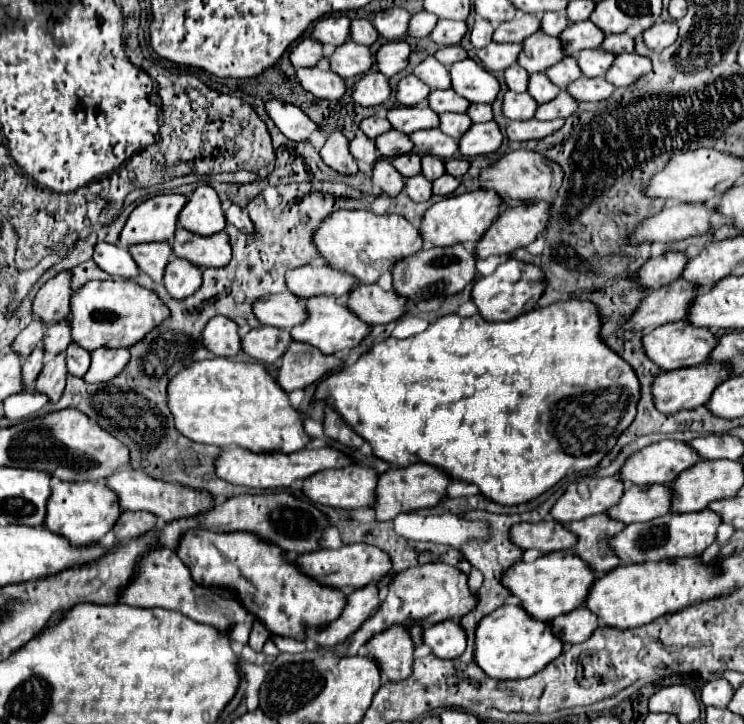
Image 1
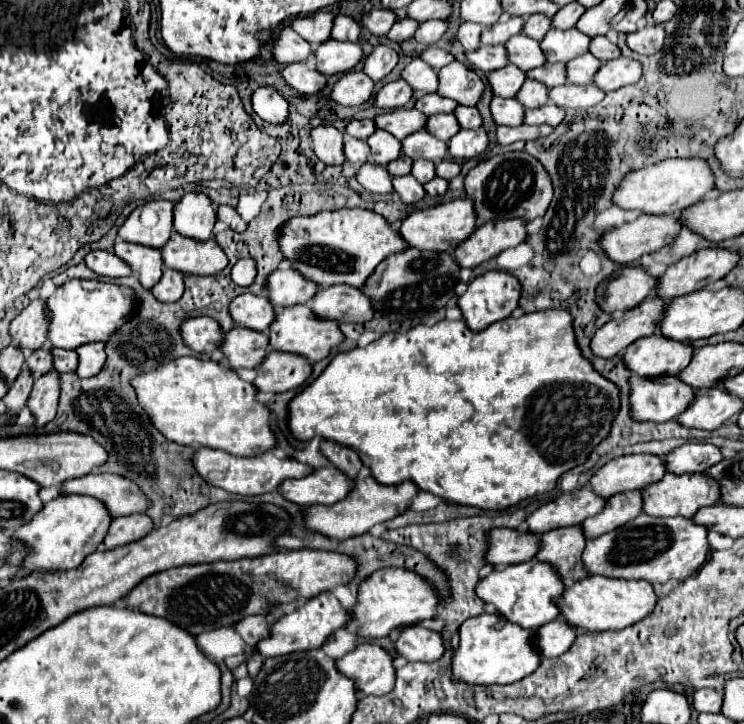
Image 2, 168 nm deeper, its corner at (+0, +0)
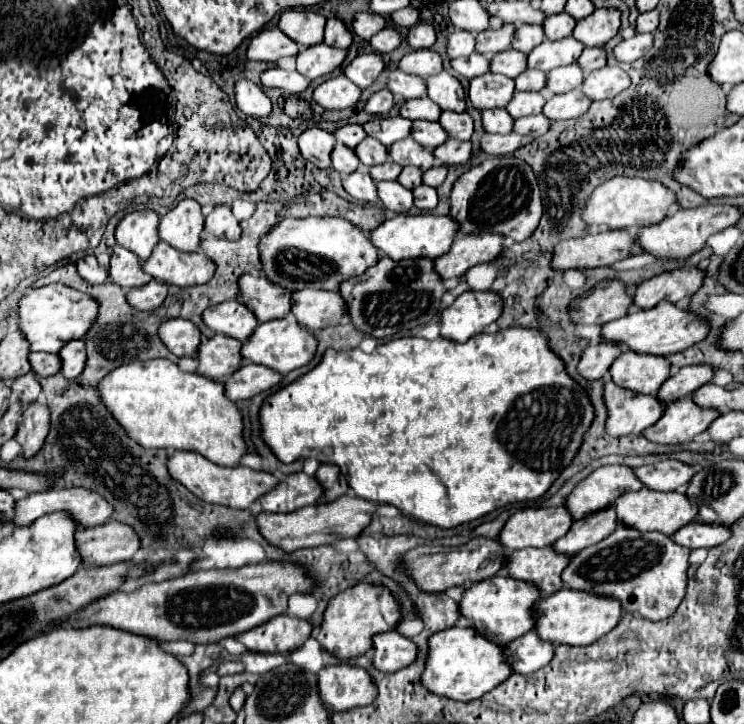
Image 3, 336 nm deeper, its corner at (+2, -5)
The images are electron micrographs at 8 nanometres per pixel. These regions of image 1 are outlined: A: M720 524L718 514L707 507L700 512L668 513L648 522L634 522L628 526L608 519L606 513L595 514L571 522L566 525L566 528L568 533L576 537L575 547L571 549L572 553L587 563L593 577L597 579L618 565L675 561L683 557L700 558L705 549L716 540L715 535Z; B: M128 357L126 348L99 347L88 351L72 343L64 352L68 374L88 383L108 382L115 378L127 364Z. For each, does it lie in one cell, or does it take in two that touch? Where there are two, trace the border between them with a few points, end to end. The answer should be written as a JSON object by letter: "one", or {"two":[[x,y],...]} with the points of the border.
{"A":{"two":[[624,527],[607,540],[607,545],[618,558],[620,564]]},"B":{"two":[[90,351],[90,362],[82,377]]}}

